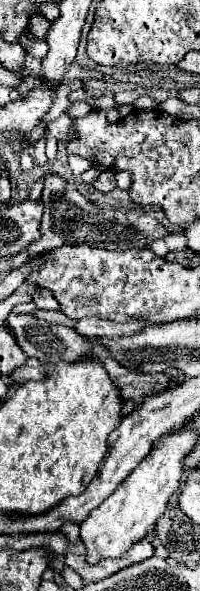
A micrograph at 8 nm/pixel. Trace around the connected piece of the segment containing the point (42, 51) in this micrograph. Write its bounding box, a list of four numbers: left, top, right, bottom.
[19,31,47,59]

